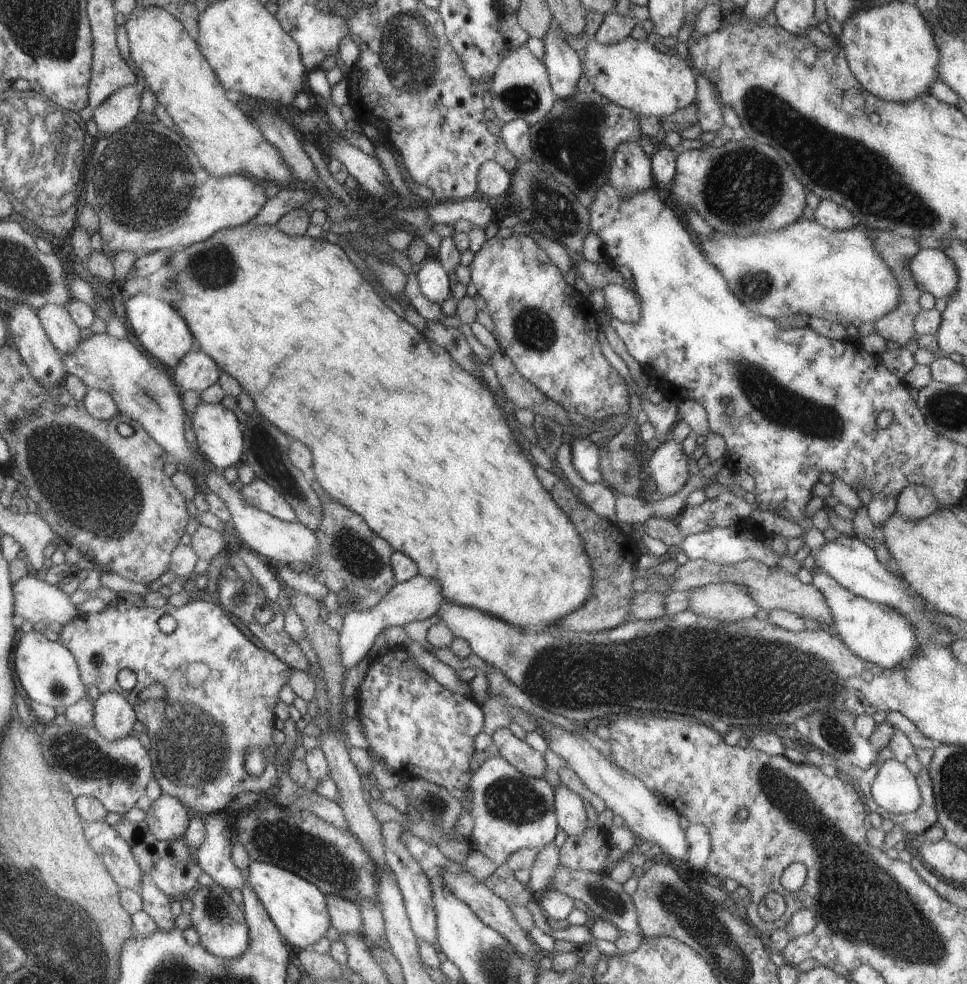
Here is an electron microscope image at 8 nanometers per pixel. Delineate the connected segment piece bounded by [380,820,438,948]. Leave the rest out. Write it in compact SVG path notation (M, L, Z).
M395 820L383 822L380 825L380 832L383 838L385 862L394 876L401 894L411 932L413 932L413 936L417 940L427 942L430 946L436 948L438 944L437 930L435 930L437 918L435 918L435 910L433 910L430 882L425 878L425 874L423 874L419 864L415 862L407 848L403 846L403 842L401 842L401 824L397 824Z

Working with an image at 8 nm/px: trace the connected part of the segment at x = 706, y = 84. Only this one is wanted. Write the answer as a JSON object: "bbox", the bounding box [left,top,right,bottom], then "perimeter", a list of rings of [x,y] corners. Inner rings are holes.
{"bbox":[695,75,724,132],"perimeter":[[[703,75],[695,78],[698,128],[703,132],[717,132],[724,125],[721,117],[721,102],[715,95],[716,88]]]}

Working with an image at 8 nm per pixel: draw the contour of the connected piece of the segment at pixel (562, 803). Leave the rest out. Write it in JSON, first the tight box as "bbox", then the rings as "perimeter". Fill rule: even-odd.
{"bbox":[552,783,592,836],"perimeter":[[[562,783],[557,784],[552,790],[555,796],[555,817],[558,829],[565,832],[567,836],[581,834],[592,822],[586,804]]]}

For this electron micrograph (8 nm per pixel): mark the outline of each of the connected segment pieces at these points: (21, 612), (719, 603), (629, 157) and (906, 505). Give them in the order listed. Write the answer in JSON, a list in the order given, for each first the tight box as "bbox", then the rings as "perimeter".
[{"bbox":[12,573,79,628],"perimeter":[[[30,573],[17,582],[12,582],[13,621],[25,620],[32,625],[42,622],[46,626],[59,628],[79,618],[77,604],[70,601],[57,586],[51,586],[34,578]]]},{"bbox":[686,582,760,624],"perimeter":[[[731,582],[696,587],[689,596],[686,610],[726,624],[747,620],[760,610],[743,586]]]},{"bbox":[608,142,653,200],"perimeter":[[[638,142],[619,144],[615,148],[608,173],[608,183],[625,200],[635,192],[649,190],[653,180],[650,157],[643,152]]]},{"bbox":[896,484,939,520],"perimeter":[[[910,484],[896,496],[896,510],[905,519],[915,520],[939,508],[932,490],[923,485]]]}]

